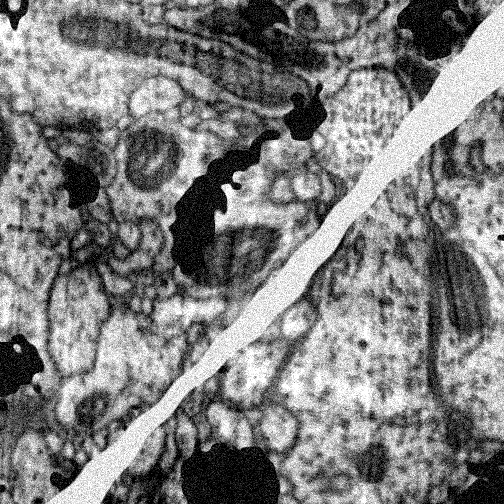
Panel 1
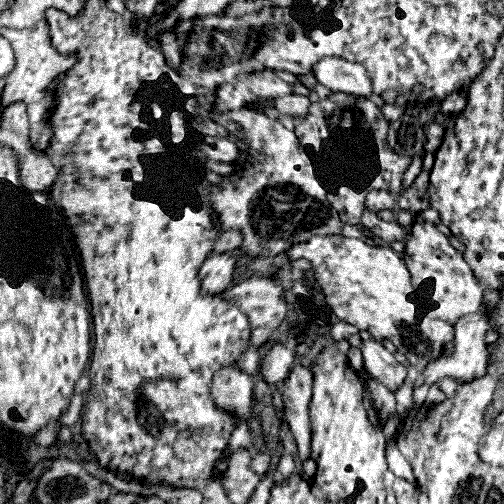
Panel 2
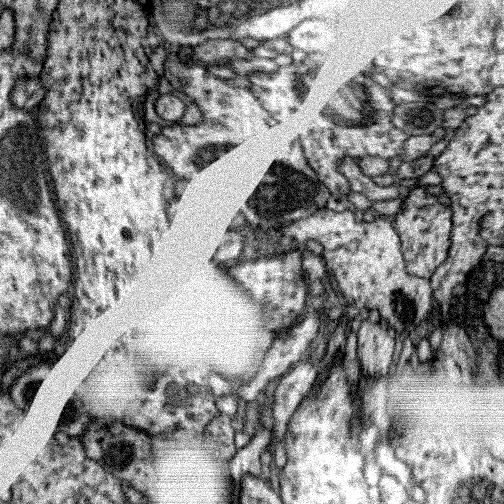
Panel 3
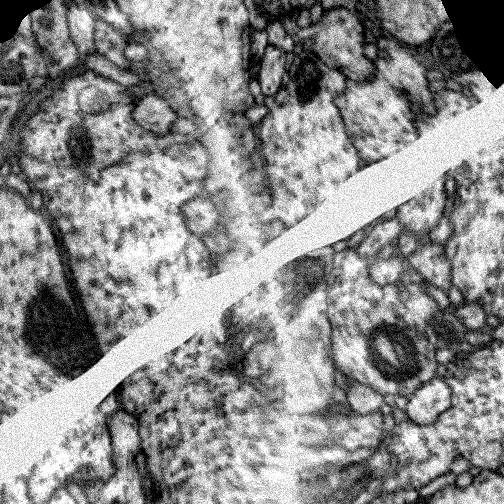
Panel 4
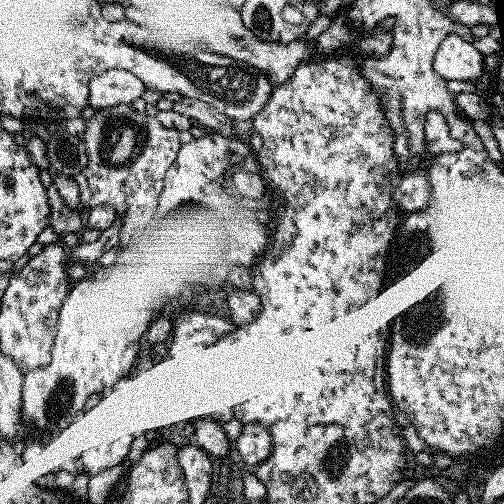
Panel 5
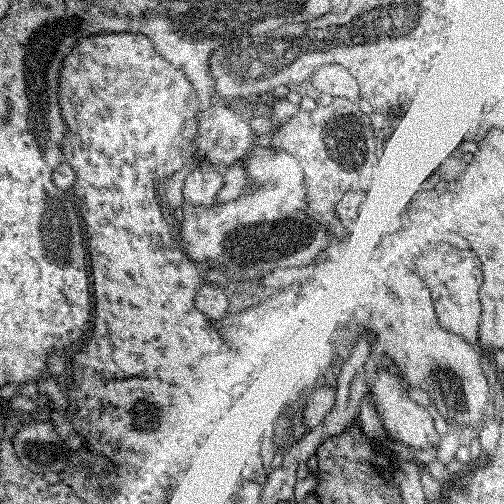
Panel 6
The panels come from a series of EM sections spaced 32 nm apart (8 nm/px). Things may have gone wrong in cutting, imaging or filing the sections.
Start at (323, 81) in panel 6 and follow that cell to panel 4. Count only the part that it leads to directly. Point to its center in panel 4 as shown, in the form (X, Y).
(428, 403)

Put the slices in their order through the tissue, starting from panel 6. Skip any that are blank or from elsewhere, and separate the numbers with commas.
6, 1, 3, 5, 2, 4

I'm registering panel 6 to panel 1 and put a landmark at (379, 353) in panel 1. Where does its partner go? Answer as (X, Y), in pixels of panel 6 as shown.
(137, 321)

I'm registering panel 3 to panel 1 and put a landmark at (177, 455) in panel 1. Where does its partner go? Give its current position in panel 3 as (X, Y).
(340, 371)

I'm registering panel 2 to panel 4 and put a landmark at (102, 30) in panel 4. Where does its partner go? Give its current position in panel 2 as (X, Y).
(239, 498)

